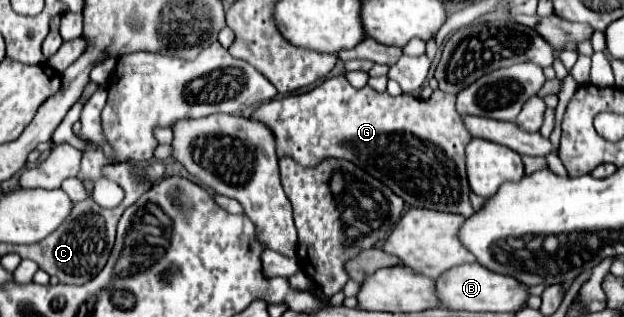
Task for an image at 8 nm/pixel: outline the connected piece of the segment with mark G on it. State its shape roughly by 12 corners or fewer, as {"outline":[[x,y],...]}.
{"outline":[[345,75],[251,115],[277,155],[343,157],[413,207],[471,217],[455,95]]}

